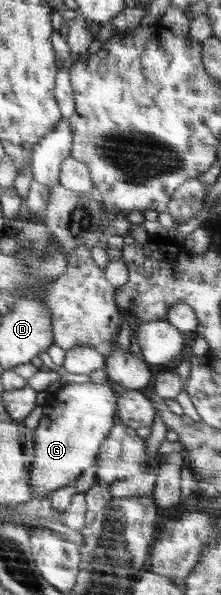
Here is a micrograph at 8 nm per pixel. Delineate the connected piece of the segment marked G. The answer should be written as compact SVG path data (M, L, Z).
M109 382L105 384L88 383L68 383L48 393L47 400L39 407L43 410L39 424L35 430L36 456L33 458L33 467L30 468L30 485L32 486L32 496L30 500L45 498L59 487L72 485L82 471L88 469L100 455L101 445L112 431L114 421L114 411L117 409L117 396L114 388Z

